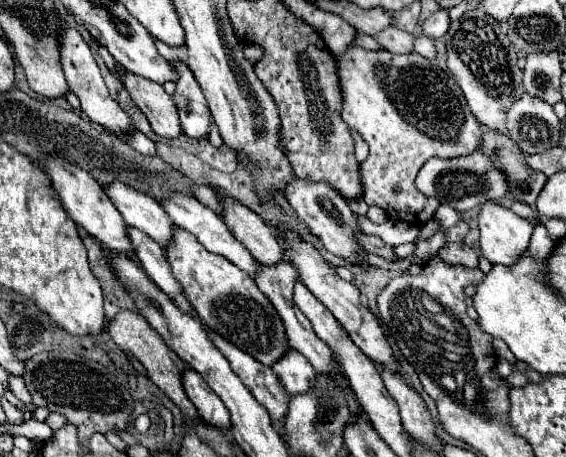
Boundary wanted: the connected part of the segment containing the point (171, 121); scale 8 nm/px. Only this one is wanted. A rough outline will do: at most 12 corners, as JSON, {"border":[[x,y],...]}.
{"border":[[98,47],[134,103],[160,137],[182,135],[172,97],[156,81],[120,71],[106,47]]}

